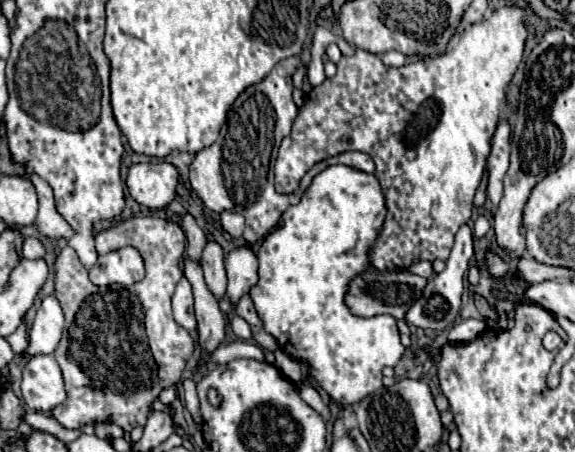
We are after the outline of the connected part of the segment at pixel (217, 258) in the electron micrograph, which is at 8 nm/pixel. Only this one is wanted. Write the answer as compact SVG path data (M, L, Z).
M209 241L203 249L203 259L201 259L201 269L205 275L205 283L209 291L215 295L215 299L225 297L225 287L227 287L227 275L225 275L225 265L223 265L223 249L219 243Z

